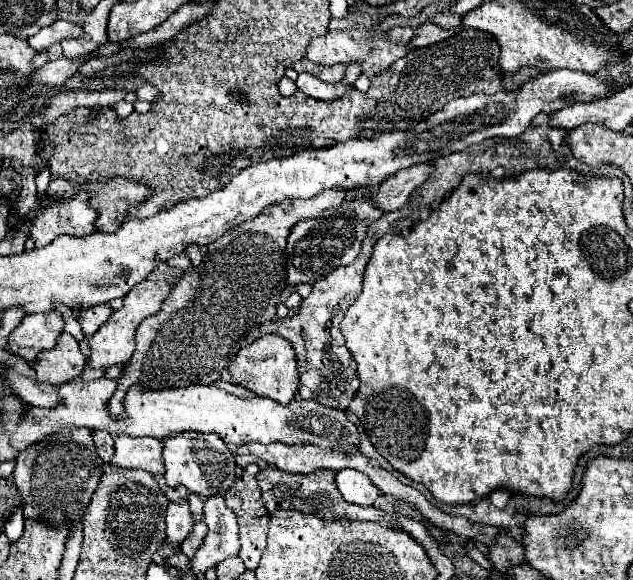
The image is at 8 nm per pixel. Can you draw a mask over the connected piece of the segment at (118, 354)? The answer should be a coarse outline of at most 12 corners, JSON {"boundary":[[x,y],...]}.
{"boundary":[[157,261],[91,336],[93,368],[125,364],[135,330],[184,271]]}

